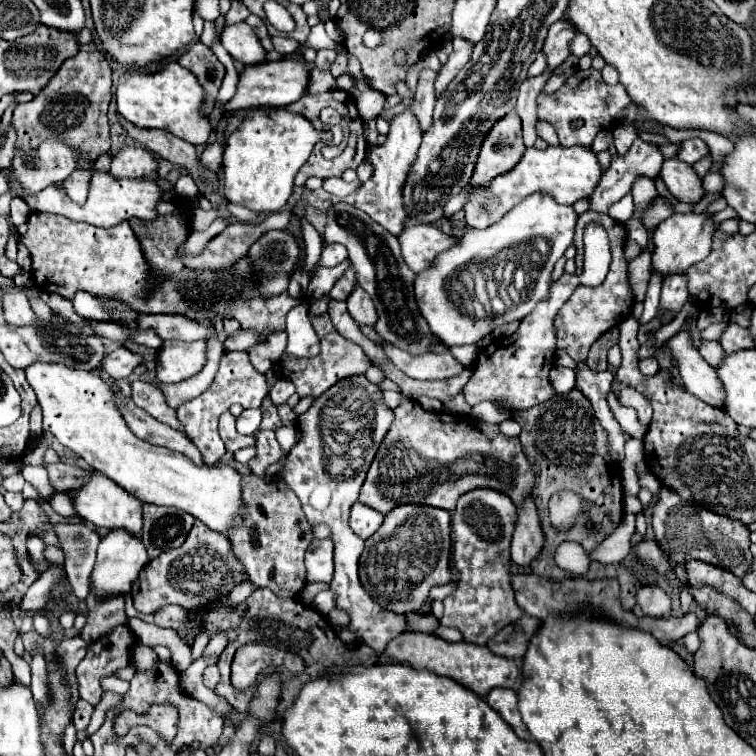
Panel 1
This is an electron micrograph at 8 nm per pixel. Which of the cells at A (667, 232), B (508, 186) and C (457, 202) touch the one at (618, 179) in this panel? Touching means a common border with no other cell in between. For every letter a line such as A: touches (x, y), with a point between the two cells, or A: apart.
A: apart
B: touches (596, 185)
C: apart

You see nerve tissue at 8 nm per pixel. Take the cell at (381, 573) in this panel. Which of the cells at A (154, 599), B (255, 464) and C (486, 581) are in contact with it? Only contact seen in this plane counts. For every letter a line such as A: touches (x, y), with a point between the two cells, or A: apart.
A: apart
B: apart
C: touches (451, 544)

